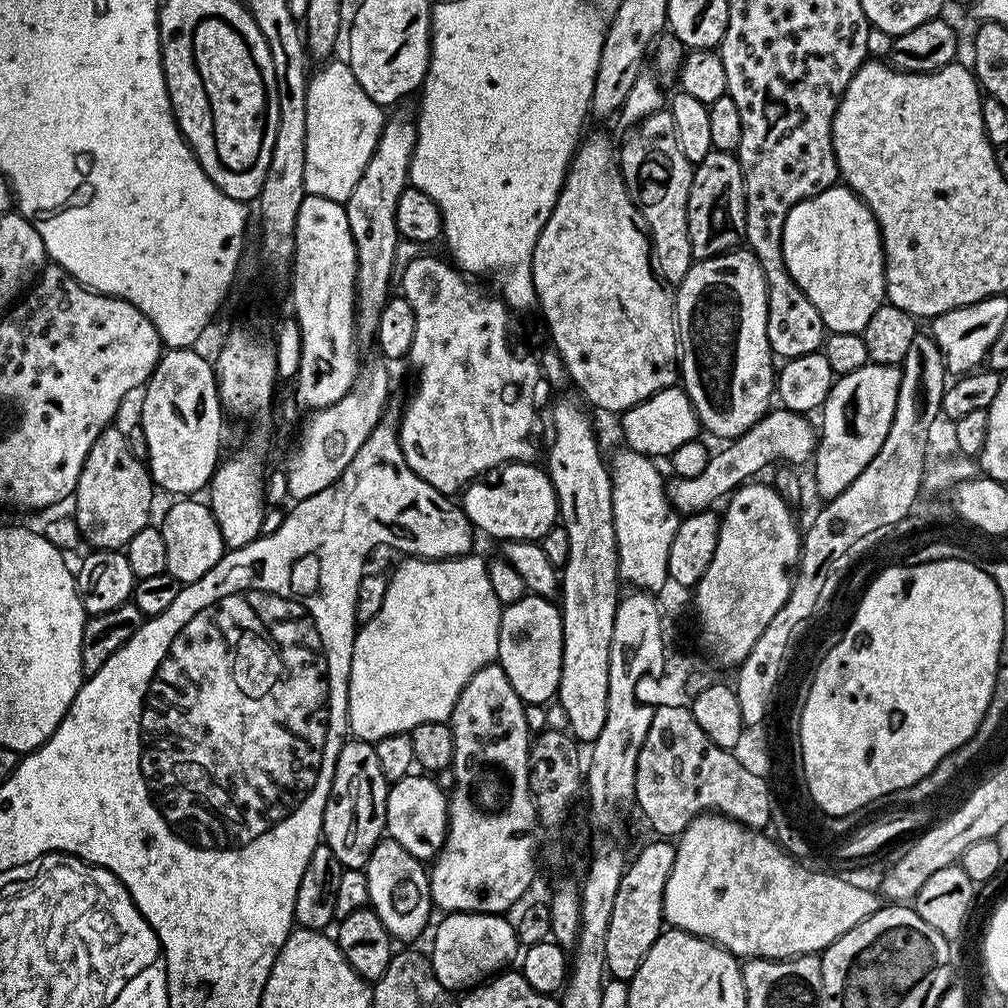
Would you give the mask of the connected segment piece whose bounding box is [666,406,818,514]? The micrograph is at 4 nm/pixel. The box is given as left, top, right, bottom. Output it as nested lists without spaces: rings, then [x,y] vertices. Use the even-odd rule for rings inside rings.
[[[783,406],[773,407],[746,434],[723,445],[721,452],[713,451],[706,462],[706,470],[694,478],[672,476],[667,481],[668,501],[681,514],[706,512],[732,495],[737,488],[749,483],[767,464],[783,462],[788,466],[801,466],[813,459],[818,443],[818,432],[807,415],[791,412]]]

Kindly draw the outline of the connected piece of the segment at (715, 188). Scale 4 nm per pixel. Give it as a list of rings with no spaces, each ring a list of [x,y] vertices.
[[[713,151],[706,154],[706,158],[702,158],[702,162],[695,165],[692,173],[692,185],[690,186],[690,198],[688,199],[688,233],[690,234],[690,246],[692,247],[693,261],[705,260],[706,258],[714,258],[721,256],[723,252],[731,252],[734,248],[739,248],[745,243],[744,231],[746,230],[746,198],[744,197],[744,179],[742,178],[742,170],[740,169],[740,161],[733,153]]]

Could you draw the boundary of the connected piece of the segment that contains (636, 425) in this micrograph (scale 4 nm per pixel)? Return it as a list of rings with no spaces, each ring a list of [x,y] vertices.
[[[680,386],[658,390],[658,394],[646,398],[641,404],[627,408],[619,420],[620,428],[624,431],[624,440],[628,443],[625,445],[633,452],[653,458],[671,457],[672,452],[678,450],[678,446],[697,439],[702,432],[700,419],[688,393]]]

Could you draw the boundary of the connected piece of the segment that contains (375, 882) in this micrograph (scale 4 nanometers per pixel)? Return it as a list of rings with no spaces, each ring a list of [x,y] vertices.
[[[382,838],[378,846],[374,846],[364,873],[370,886],[369,905],[378,918],[382,918],[382,926],[386,926],[386,930],[397,941],[418,939],[434,913],[429,869],[397,840]]]

